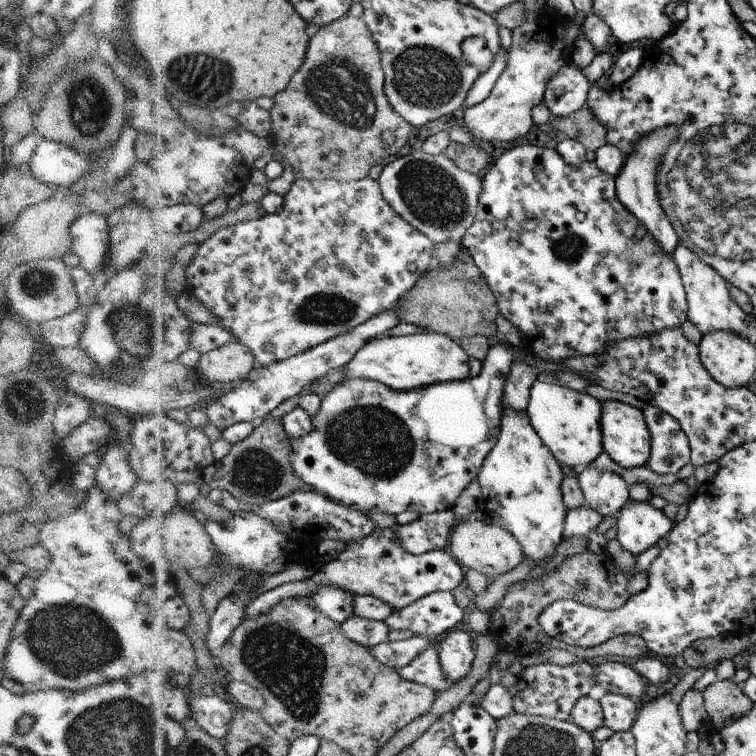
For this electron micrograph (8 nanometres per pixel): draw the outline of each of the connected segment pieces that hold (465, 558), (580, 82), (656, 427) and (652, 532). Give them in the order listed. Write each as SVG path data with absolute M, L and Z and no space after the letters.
M458 521L452 531L448 552L465 570L471 569L486 577L500 577L514 569L524 559L524 551L514 536L492 521Z
M570 62L547 86L543 104L552 116L568 117L587 106L590 90L594 86L585 78L582 66Z
M648 405L643 412L652 434L651 458L647 467L658 475L676 475L691 462L686 434L678 422L660 408Z
M629 501L617 516L616 539L634 557L654 547L673 529L674 522L650 503Z

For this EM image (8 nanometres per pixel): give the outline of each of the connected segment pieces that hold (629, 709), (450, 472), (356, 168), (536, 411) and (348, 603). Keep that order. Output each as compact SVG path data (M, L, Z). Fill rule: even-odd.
M607 693L600 701L603 711L603 725L614 733L630 731L634 722L634 702L630 697Z
M492 344L488 350L486 359L483 362L482 371L476 378L468 378L460 381L447 381L436 385L426 386L414 391L398 391L385 383L359 377L344 379L332 392L323 400L323 406L320 413L314 418L314 431L311 434L303 435L300 439L291 440L291 448L294 449L291 455L291 464L295 474L307 483L307 487L343 503L344 505L354 507L358 511L370 512L377 511L387 513L388 515L400 515L402 512L418 512L420 516L436 512L452 510L455 506L458 496L466 489L466 486L477 477L484 465L485 459L497 445L498 434L501 434L501 419L503 418L504 408L501 402L504 400L504 391L512 365L515 360L515 354L510 349L511 346L504 344Z
M347 15L333 24L320 27L320 30L311 38L309 54L307 55L305 65L303 65L302 69L294 76L290 87L275 97L276 105L272 110L274 128L272 128L270 136L267 137L272 152L274 152L274 154L280 152L284 155L284 158L286 158L294 168L294 174L297 179L337 179L340 181L353 182L369 178L370 172L374 170L374 166L380 165L381 163L388 165L390 158L396 158L396 155L402 150L402 146L408 142L408 136L410 136L410 132L412 132L412 126L402 118L390 103L389 95L385 90L385 84L386 72L383 66L381 47L378 45L376 38L373 36L373 31L368 27L364 18L355 18L354 16Z
M536 380L526 416L541 442L562 465L574 469L576 466L587 466L605 452L602 432L603 402L586 392Z
M323 585L318 592L308 598L311 598L317 610L338 623L344 624L355 615L357 596L341 587Z

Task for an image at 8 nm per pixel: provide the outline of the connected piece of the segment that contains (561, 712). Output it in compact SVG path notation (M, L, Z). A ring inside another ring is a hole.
M583 660L570 666L556 666L548 662L548 664L536 664L536 666L524 669L522 674L517 676L518 684L507 688L513 696L513 710L515 713L567 721L572 716L577 702L588 696L592 687L596 685L593 673L594 665Z

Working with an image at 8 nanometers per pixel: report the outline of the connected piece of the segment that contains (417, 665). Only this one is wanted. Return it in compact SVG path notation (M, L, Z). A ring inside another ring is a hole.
M436 643L430 645L414 658L410 665L398 669L402 678L420 685L432 687L434 692L442 693L453 688L453 682L447 679L439 660L439 648Z

